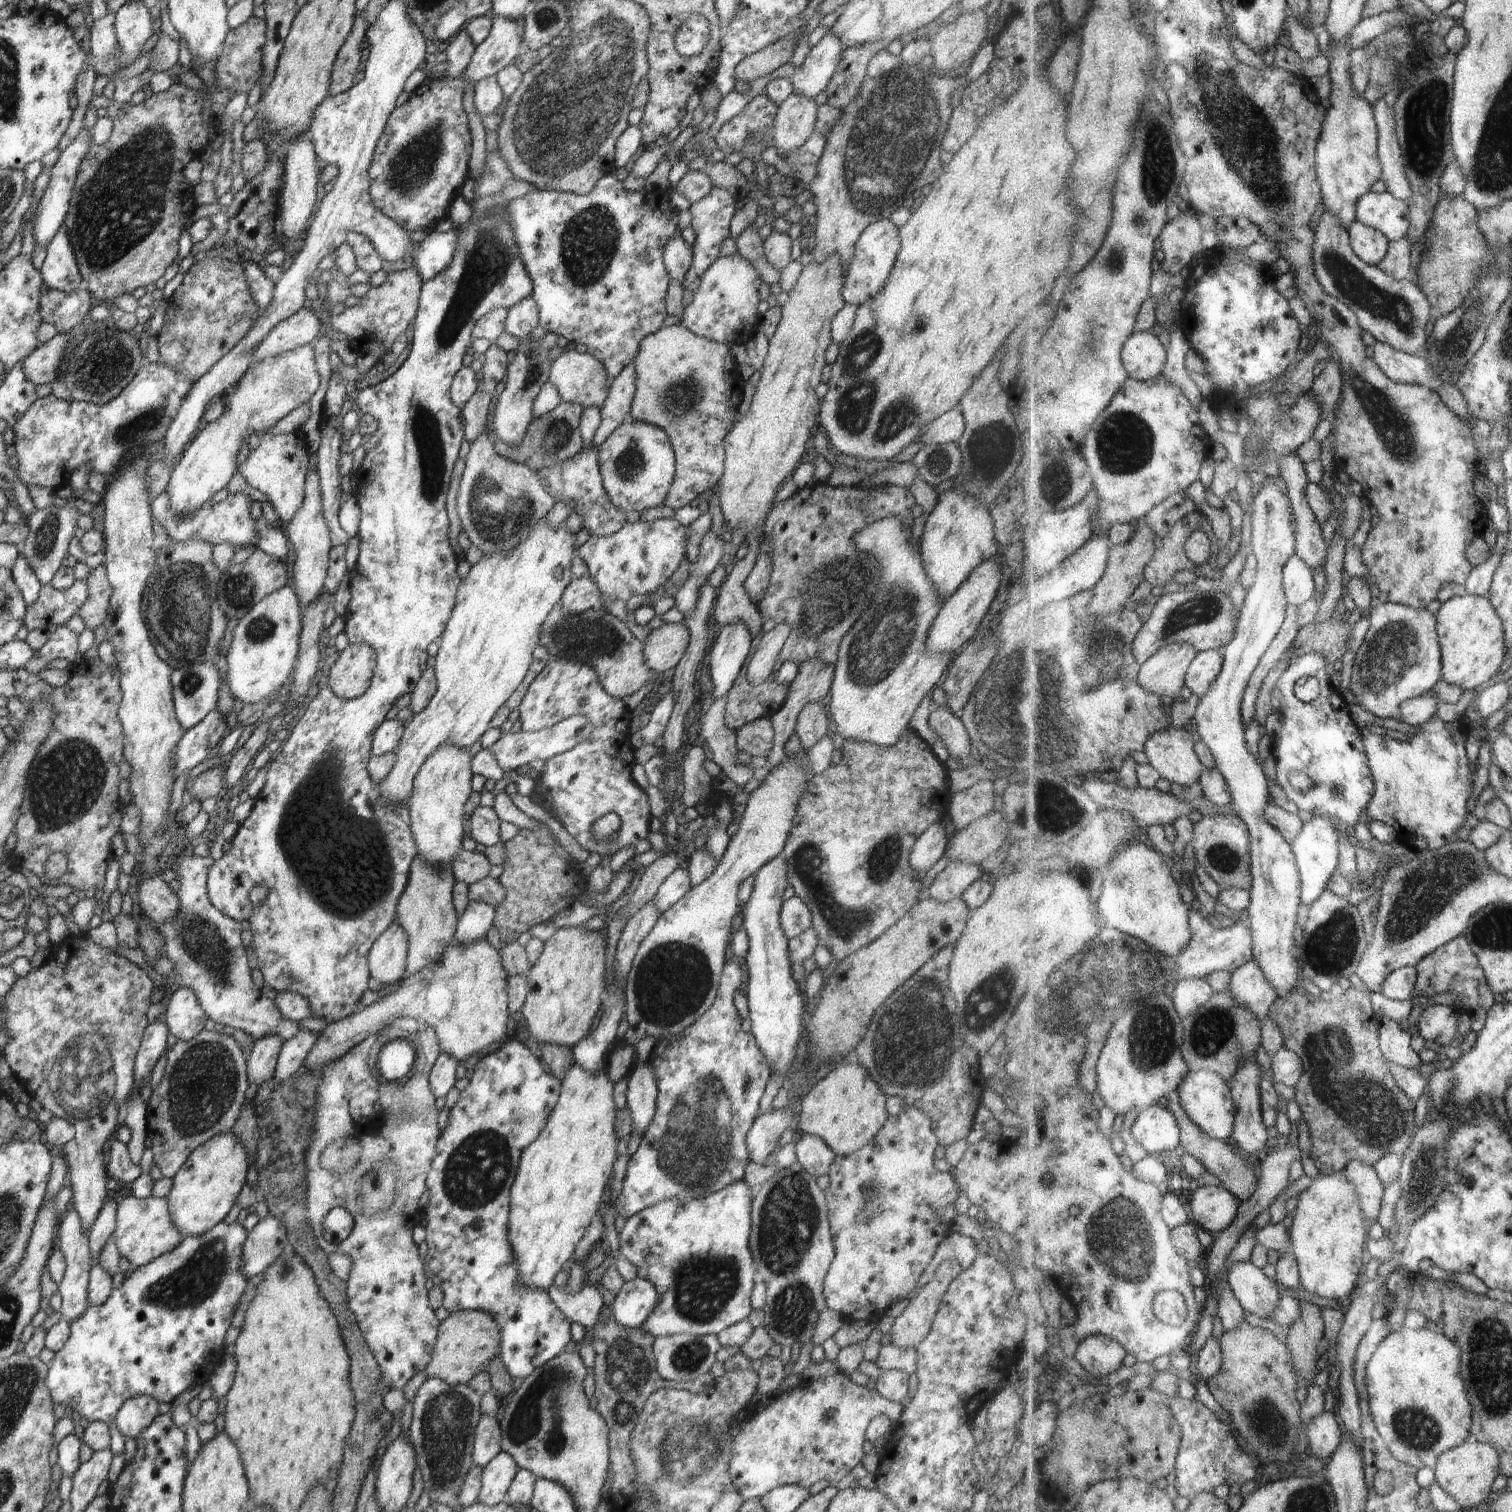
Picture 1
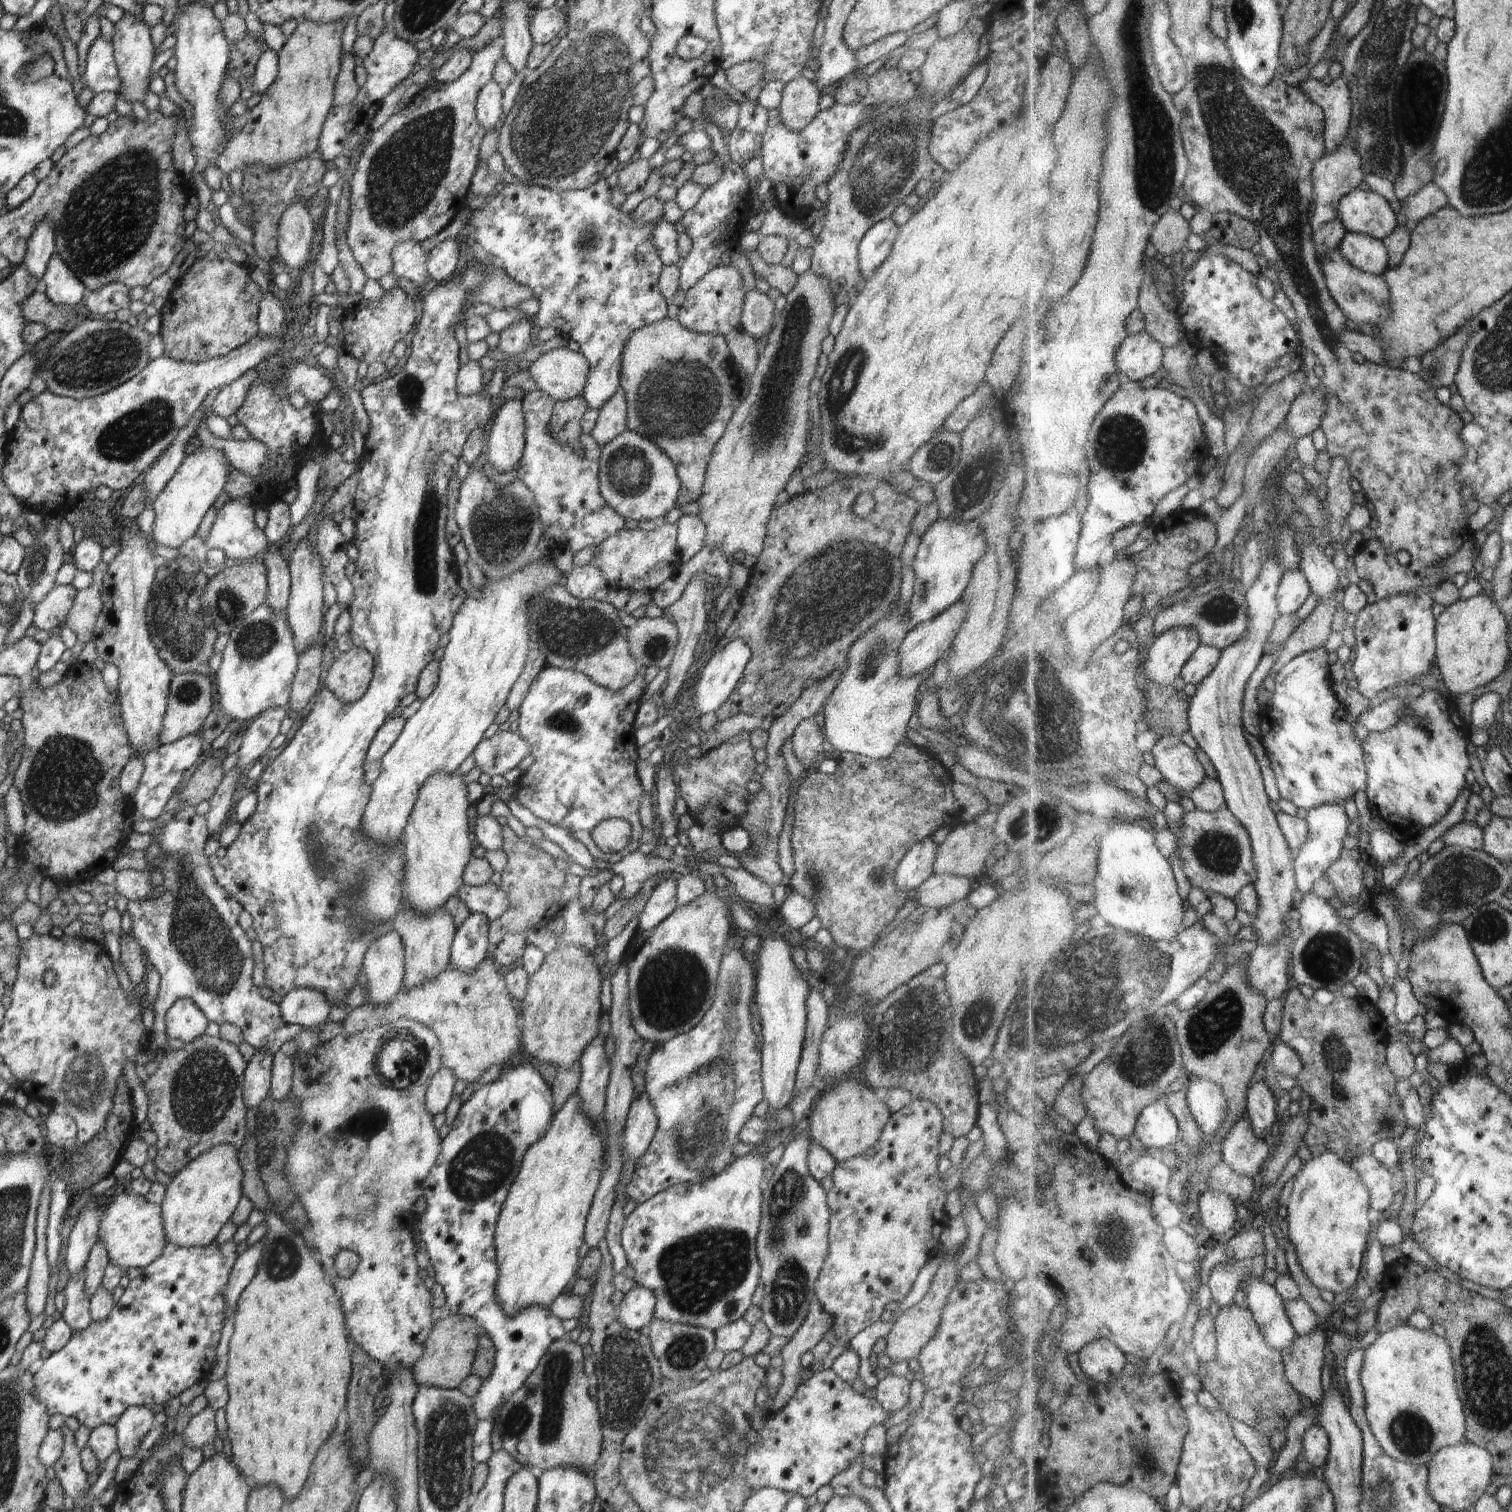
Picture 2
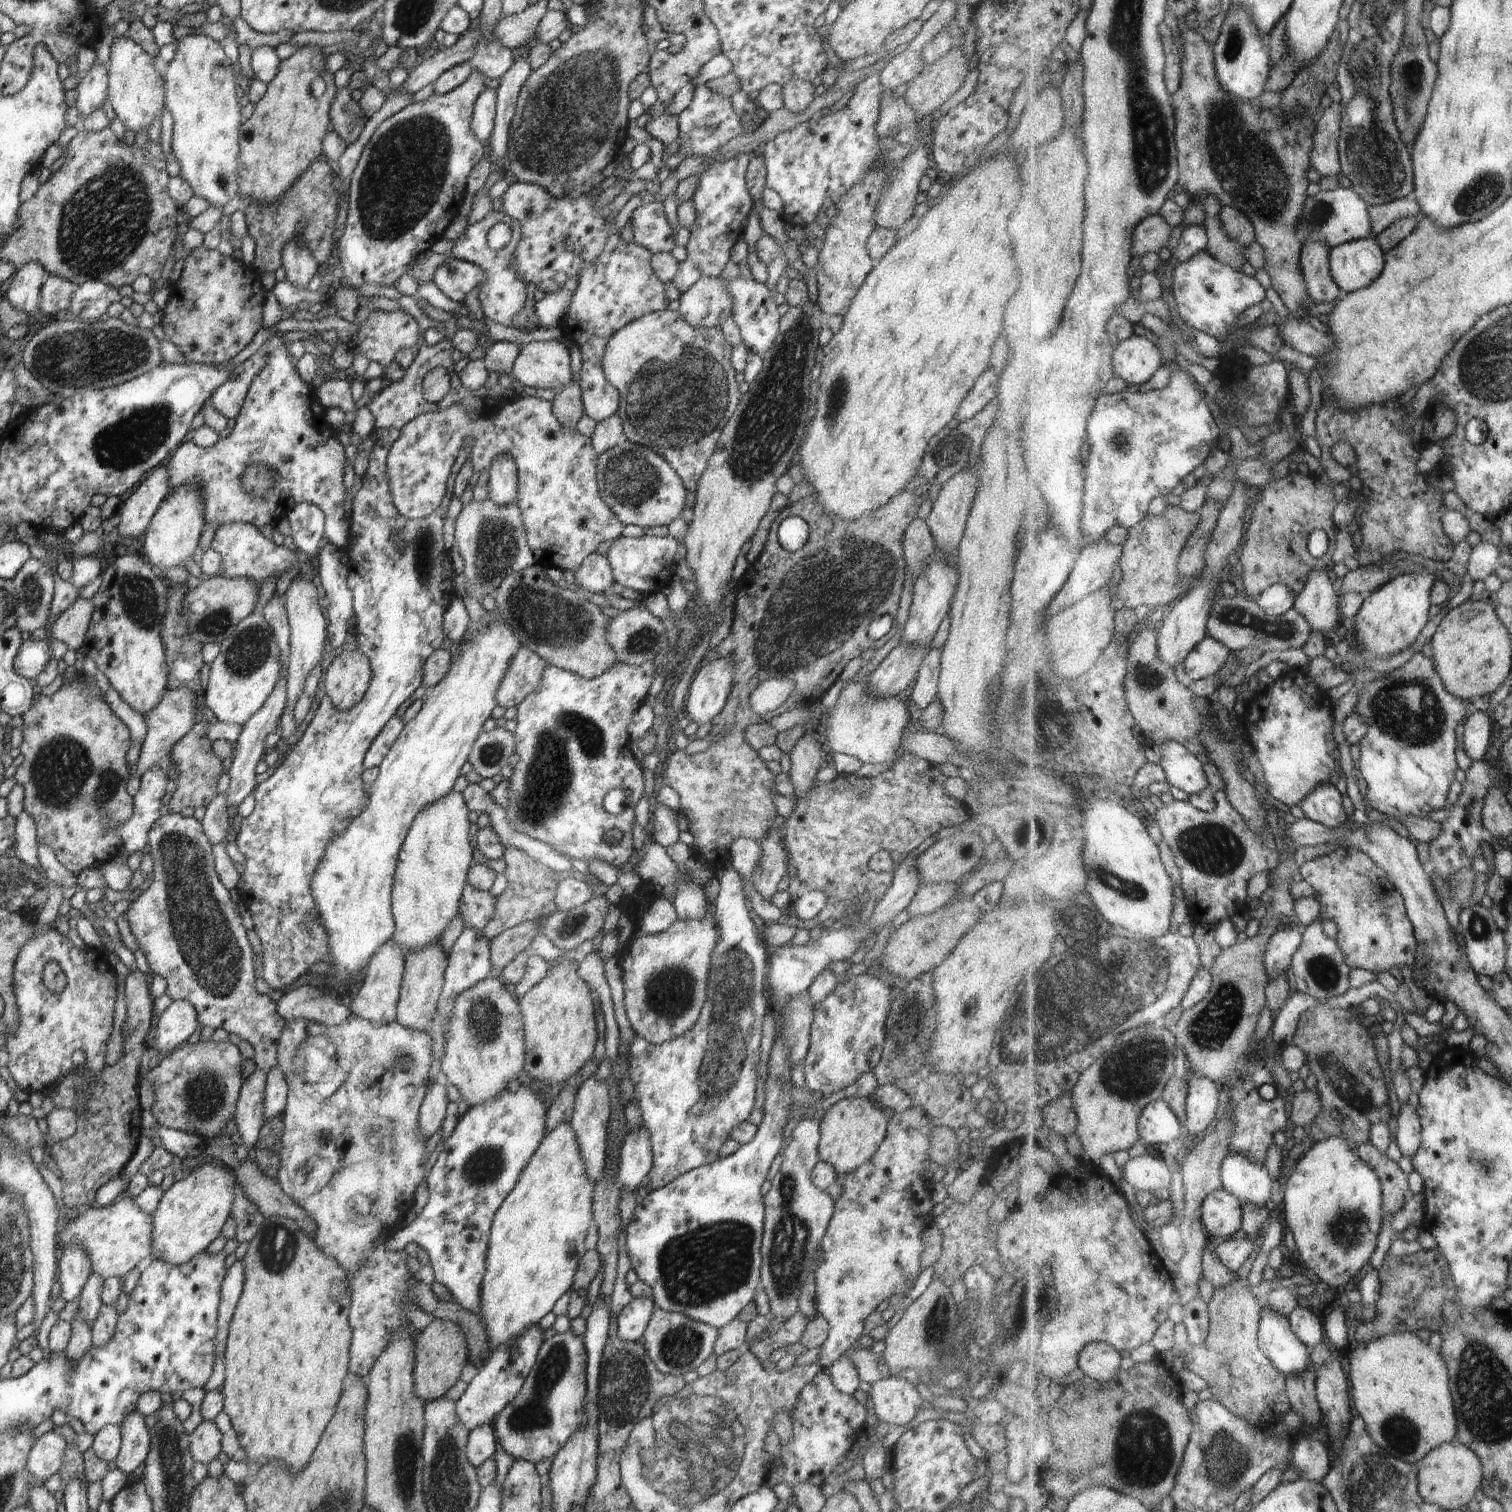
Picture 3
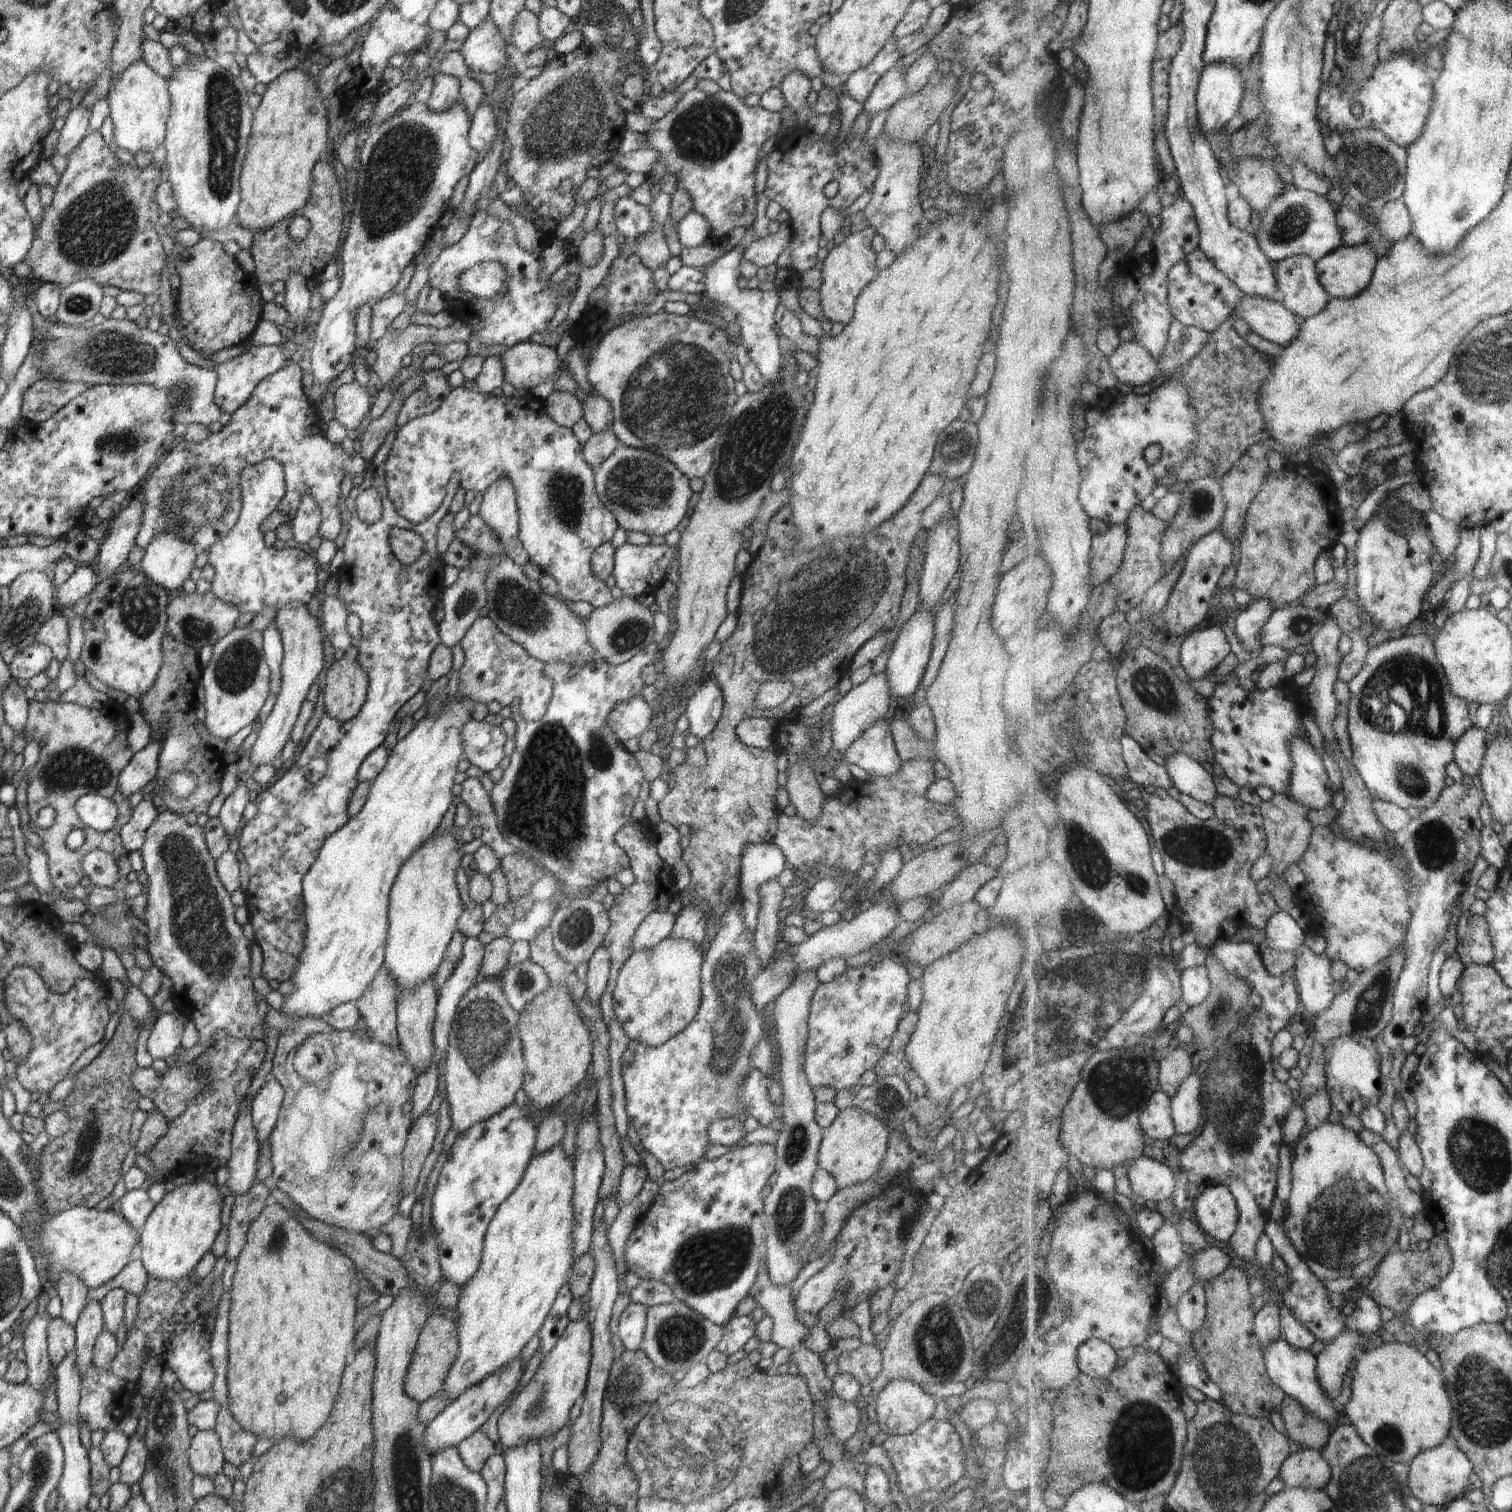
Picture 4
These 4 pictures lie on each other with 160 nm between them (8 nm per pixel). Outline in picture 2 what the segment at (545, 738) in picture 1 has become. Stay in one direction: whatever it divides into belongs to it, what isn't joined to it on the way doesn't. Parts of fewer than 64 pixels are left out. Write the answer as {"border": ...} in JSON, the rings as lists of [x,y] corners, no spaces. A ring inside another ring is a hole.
{"border":[[[508,730],[498,731],[494,736],[482,739],[472,755],[481,772],[494,776],[516,768],[528,754],[529,744],[524,737]]]}

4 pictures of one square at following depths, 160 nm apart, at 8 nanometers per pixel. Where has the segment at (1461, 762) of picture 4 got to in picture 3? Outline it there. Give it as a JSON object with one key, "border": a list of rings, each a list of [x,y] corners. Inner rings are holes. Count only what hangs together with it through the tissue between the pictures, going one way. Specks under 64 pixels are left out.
{"border":[[[1476,711],[1466,723],[1464,749],[1473,762],[1480,762],[1492,750],[1492,723],[1494,718],[1489,712]]]}

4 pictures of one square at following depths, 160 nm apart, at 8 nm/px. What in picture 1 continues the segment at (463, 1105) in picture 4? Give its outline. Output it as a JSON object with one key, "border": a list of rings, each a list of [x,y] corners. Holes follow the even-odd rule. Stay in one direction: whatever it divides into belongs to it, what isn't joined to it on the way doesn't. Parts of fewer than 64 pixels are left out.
{"border":[[[454,938],[452,943],[443,947],[436,962],[413,975],[405,975],[393,989],[382,993],[381,1000],[369,1007],[360,1007],[348,1018],[328,1023],[303,1058],[303,1066],[309,1071],[320,1072],[322,1067],[337,1061],[353,1046],[378,1034],[402,1016],[412,1017],[432,1027],[439,1038],[441,1050],[459,1063],[494,1042],[504,1042],[508,1037],[507,978],[500,953],[486,938],[468,944]]]}

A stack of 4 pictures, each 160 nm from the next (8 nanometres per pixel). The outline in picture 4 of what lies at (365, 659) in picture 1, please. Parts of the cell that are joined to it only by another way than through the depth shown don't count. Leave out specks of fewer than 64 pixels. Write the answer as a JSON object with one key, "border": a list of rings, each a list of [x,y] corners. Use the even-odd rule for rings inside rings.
{"border":[[[343,658],[328,669],[324,686],[326,711],[336,720],[346,722],[360,712],[366,700],[369,680],[358,660]]]}

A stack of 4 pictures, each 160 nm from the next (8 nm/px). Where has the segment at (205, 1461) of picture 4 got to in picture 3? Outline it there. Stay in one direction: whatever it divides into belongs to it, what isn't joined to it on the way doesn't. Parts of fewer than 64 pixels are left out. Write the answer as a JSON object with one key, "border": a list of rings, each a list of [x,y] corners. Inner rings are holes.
{"border":[[[203,1420],[201,1424],[189,1434],[189,1449],[194,1462],[207,1465],[222,1452],[220,1430],[214,1421]]]}

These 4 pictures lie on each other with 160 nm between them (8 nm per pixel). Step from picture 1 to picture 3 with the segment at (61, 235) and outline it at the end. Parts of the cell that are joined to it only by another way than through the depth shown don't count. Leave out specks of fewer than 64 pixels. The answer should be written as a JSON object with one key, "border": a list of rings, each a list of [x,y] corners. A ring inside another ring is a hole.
{"border":[[[47,274],[44,280],[40,294],[39,310],[48,320],[52,319],[57,312],[68,311],[72,292],[76,292],[78,285],[52,274]]]}

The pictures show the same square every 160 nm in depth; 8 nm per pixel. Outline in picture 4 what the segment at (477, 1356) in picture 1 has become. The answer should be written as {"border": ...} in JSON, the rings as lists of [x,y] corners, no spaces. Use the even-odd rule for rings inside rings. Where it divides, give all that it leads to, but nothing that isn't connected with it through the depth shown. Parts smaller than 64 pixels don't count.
{"border":[[[429,1314],[420,1331],[415,1353],[404,1379],[406,1394],[420,1405],[424,1400],[437,1396],[443,1390],[443,1380],[448,1376],[459,1351],[457,1324],[448,1316]]]}

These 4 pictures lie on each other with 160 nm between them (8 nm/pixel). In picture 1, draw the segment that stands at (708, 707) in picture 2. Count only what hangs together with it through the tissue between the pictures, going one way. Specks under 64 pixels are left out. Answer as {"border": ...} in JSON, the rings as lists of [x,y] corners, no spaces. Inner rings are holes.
{"border":[[[742,621],[723,626],[710,650],[710,676],[715,700],[729,692],[746,656],[750,654],[753,637]]]}

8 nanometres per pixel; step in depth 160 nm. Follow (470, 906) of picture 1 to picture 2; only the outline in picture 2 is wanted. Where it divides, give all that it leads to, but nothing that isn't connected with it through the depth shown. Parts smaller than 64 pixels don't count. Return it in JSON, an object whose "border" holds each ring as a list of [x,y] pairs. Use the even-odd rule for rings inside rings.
{"border":[[[471,913],[457,928],[451,944],[450,960],[464,972],[476,970],[488,958],[488,933],[490,921],[486,915]]]}

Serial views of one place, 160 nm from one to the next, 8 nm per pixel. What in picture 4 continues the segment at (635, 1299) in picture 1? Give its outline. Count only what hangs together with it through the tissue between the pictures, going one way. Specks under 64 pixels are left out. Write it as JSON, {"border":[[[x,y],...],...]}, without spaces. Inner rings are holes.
{"border":[[[631,1302],[618,1319],[617,1335],[626,1351],[642,1348],[644,1331],[647,1325],[647,1308]]]}

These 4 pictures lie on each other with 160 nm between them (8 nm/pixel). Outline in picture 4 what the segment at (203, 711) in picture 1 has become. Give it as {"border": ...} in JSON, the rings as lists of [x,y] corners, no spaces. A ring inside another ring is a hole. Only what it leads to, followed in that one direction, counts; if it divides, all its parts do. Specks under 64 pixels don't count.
{"border":[[[154,737],[142,749],[133,754],[130,762],[121,770],[119,791],[126,797],[142,791],[157,774],[161,751],[161,738]]]}

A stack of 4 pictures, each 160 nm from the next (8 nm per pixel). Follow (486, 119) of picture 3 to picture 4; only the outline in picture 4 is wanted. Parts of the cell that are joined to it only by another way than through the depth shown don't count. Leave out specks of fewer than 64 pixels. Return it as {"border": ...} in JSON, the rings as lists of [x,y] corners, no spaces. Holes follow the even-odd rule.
{"border":[[[486,98],[478,105],[469,126],[467,136],[469,145],[477,150],[482,157],[491,146],[491,142],[498,134],[496,116],[493,108],[486,102]]]}

